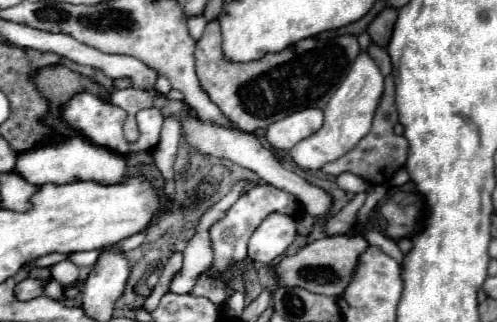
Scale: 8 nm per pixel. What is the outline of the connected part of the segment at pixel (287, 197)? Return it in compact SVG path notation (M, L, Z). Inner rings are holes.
M257 184L251 190L247 190L245 194L241 194L241 198L227 210L227 214L209 228L209 238L211 238L211 248L213 248L213 262L205 272L199 274L195 286L189 294L209 298L209 300L213 300L213 304L223 306L227 302L227 286L233 280L235 264L243 264L245 258L247 258L247 240L249 240L249 236L273 212L287 214L287 216L295 218L295 216L299 216L301 206L299 206L299 200L293 194L283 192L283 190L279 190L271 184Z

